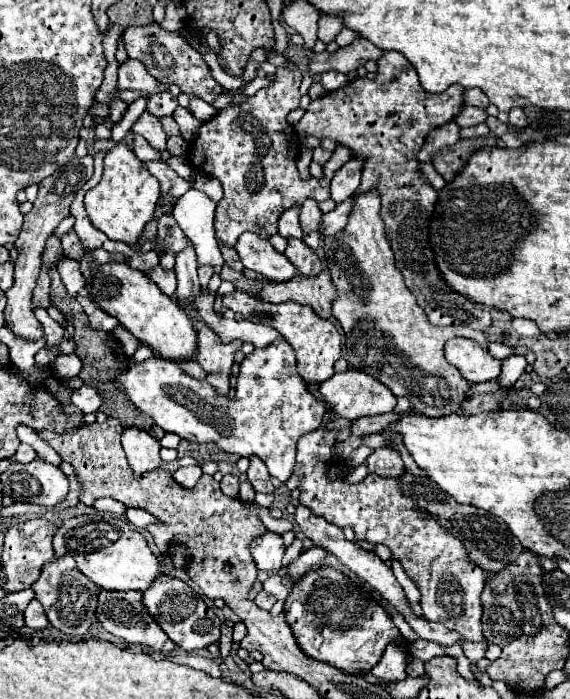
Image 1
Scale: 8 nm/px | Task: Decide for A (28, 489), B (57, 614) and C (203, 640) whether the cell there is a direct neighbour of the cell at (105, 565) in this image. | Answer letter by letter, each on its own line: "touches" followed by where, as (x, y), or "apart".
A: apart
B: touches (79, 570)
C: touches (152, 582)

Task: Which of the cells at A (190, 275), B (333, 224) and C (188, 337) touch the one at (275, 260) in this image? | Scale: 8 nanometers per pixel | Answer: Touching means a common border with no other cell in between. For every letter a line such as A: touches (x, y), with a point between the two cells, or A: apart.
A: apart
B: apart
C: apart

